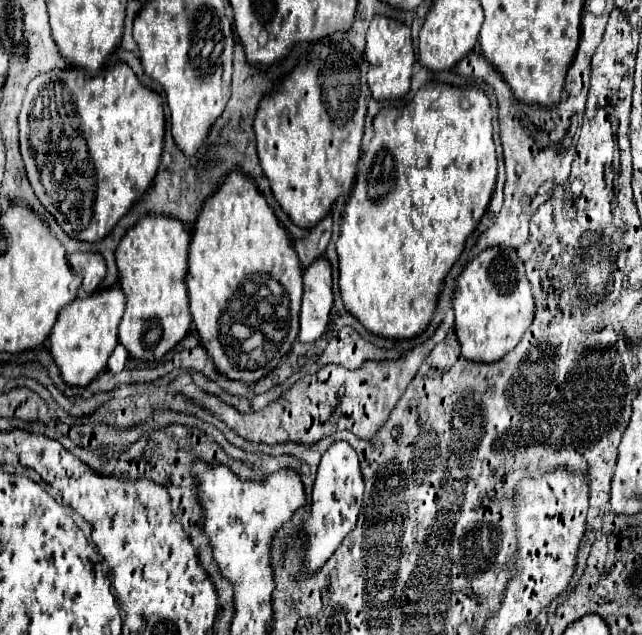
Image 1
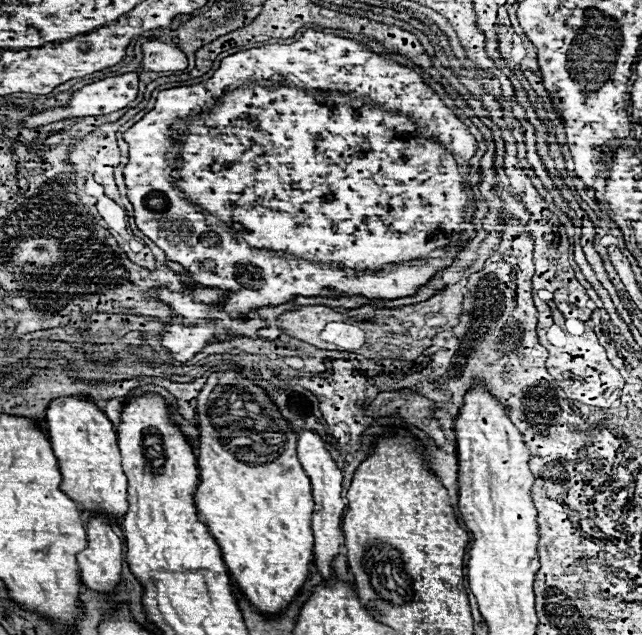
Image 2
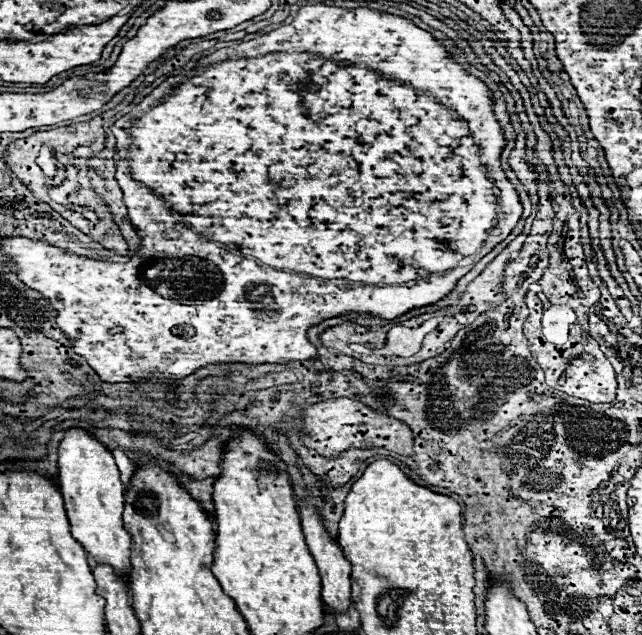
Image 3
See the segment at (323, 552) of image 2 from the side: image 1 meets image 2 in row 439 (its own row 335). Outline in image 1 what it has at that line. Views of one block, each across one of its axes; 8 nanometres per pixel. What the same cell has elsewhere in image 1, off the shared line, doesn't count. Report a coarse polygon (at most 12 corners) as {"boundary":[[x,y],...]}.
{"boundary":[[326,256],[304,270],[298,340],[318,340],[332,310]]}

